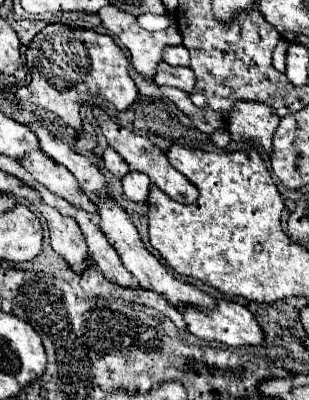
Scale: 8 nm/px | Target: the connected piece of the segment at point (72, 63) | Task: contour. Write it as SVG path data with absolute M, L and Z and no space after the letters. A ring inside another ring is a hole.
M62 22L48 24L28 44L30 70L30 102L54 112L68 126L80 130L82 118L78 114L82 102L88 98L106 98L120 112L126 110L138 96L138 88L128 74L128 60L116 42L90 28L70 26Z

